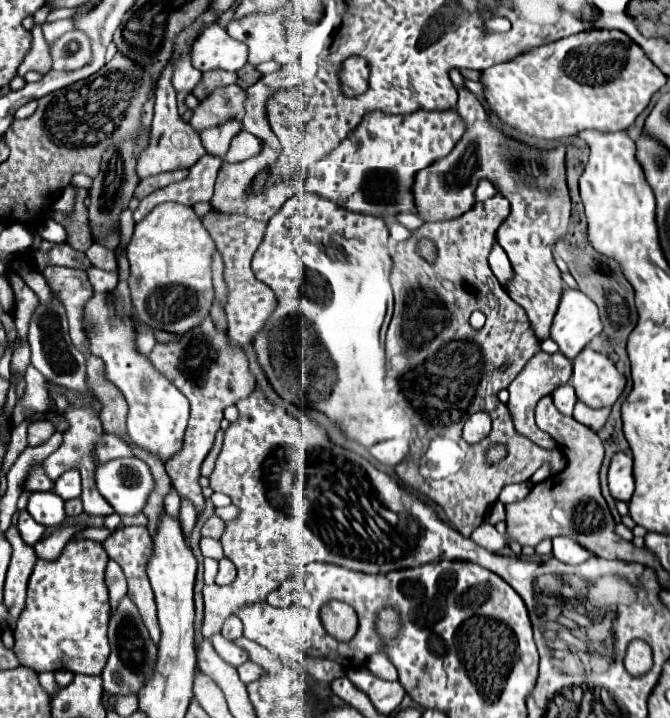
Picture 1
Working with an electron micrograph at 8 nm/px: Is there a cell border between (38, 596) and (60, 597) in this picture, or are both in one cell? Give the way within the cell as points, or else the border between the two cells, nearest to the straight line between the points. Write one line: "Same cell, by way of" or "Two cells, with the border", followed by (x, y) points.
Same cell, by way of (57, 606)

